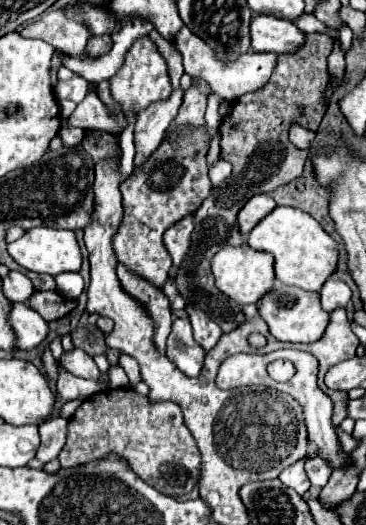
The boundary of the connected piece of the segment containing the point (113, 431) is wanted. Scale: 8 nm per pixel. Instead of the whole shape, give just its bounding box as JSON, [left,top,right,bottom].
[58,388,200,500]

